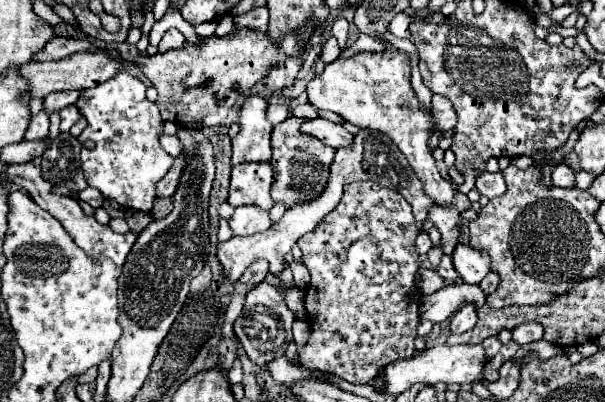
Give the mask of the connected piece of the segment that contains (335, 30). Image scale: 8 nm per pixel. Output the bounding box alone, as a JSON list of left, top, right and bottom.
[332,18,350,50]

